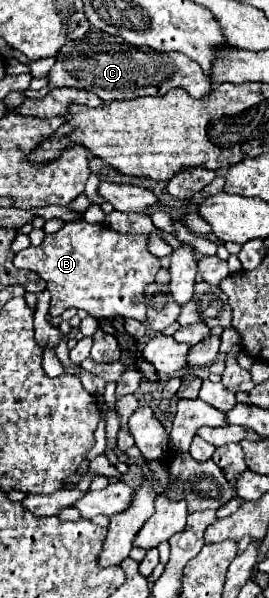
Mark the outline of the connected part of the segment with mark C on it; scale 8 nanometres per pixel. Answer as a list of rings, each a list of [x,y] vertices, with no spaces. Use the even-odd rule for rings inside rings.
[[[89,32],[61,48],[57,62],[49,72],[49,86],[69,86],[95,92],[103,102],[131,100],[141,96],[163,96],[171,88],[183,88],[193,98],[207,98],[211,82],[205,78],[201,66],[179,52],[153,52],[149,46],[133,46],[121,36],[105,36],[105,32]]]

